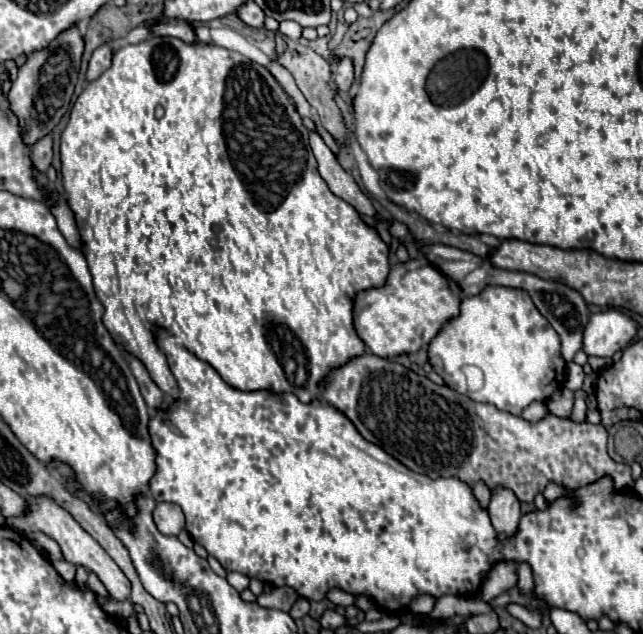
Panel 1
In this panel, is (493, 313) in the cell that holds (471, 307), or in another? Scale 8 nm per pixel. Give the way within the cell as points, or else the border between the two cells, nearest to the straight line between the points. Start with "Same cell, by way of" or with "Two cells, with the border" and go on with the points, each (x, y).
Same cell, by way of (482, 317)

